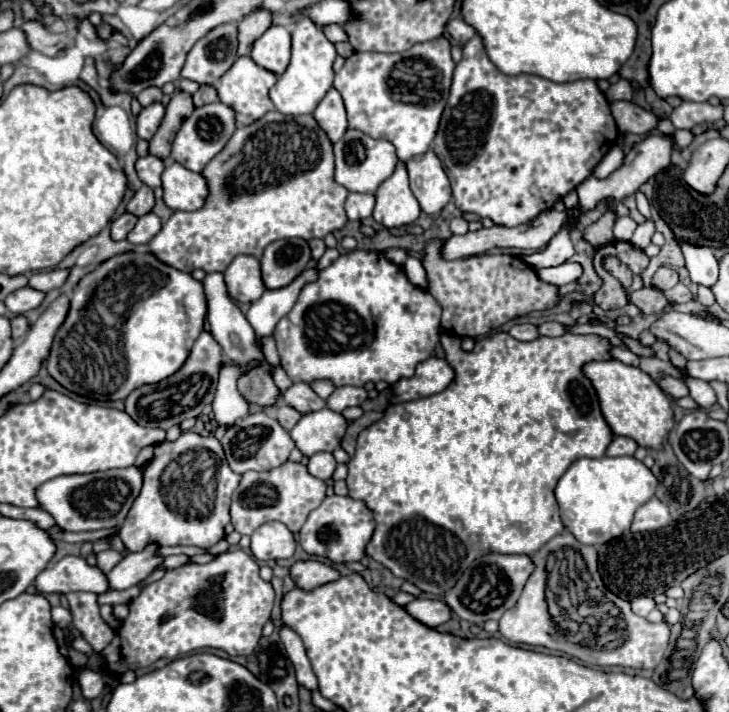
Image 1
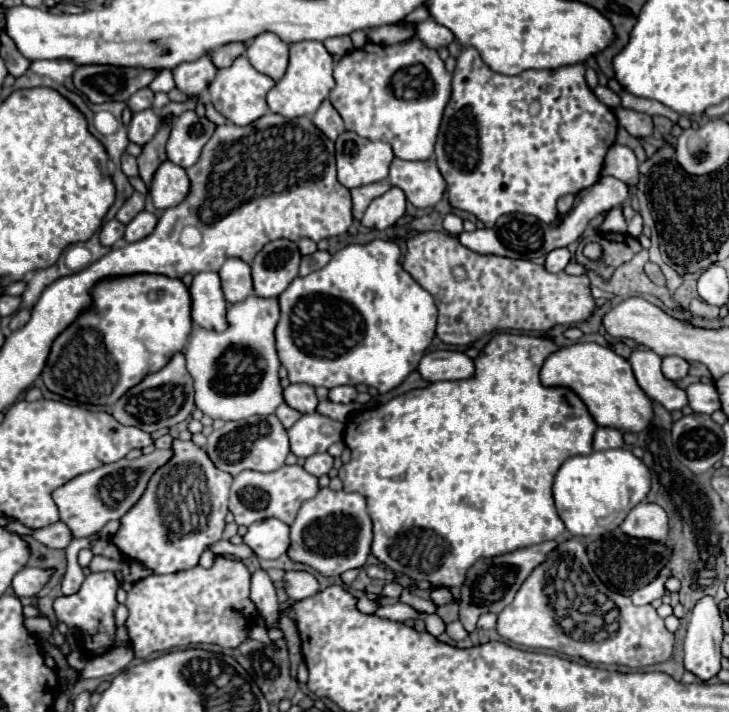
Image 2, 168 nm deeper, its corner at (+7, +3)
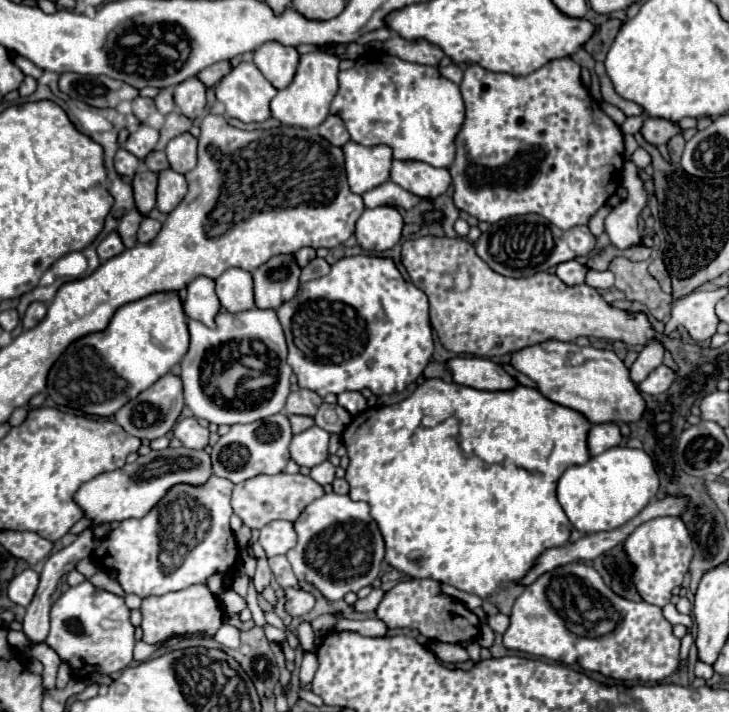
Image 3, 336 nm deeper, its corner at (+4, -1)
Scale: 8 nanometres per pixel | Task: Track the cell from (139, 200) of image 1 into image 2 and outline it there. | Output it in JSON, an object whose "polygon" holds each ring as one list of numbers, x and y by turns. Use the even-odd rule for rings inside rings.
{"polygon":[[134,192,126,202,124,202,124,206,118,210,118,222,122,222,122,224,128,224,138,212,142,212,144,210,144,194,138,194,138,192]]}

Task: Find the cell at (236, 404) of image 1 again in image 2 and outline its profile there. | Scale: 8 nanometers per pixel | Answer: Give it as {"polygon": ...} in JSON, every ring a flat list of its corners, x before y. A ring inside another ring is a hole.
{"polygon":[[250,296,240,304,232,304,228,308,228,328,224,332,214,332,214,330,204,330,204,328,194,328,190,334,190,340,186,344,186,368,194,380,194,402,196,408,202,410,206,416,212,420,244,420,248,416,256,414,272,414,282,402,282,386,280,386,280,360,276,352,276,342,274,342,274,328,278,324,278,300,276,298,258,298]]}

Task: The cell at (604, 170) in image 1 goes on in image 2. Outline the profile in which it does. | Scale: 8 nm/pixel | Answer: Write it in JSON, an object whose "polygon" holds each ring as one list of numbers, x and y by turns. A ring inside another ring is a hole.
{"polygon":[[614,144,610,148,610,154,606,154,606,166,604,166,602,174,604,176,616,176,622,182,626,182,628,186,636,186,638,176,640,176,636,154,628,146]]}

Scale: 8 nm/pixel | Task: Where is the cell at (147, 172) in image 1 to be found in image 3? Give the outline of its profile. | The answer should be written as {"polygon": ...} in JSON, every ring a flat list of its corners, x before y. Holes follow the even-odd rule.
{"polygon":[[117,150,117,154,115,154,115,170,117,170,117,174,119,176,129,176,129,178,133,178,133,174,139,170,139,164,141,164,141,160,137,158,137,156,133,156,133,154,129,154,127,150]]}

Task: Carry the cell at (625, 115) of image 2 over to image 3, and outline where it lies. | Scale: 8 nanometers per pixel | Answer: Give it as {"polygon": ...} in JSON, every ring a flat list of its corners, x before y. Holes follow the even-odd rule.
{"polygon":[[645,118,641,134,649,144,667,144,671,136,675,136,679,132,679,128,669,122,669,120,657,120,657,118]]}

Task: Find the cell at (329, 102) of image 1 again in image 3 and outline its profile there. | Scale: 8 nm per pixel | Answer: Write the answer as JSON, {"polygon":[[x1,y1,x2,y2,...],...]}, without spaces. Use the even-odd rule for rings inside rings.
{"polygon":[[329,114,325,118,325,122,319,126,319,134,329,140,333,146,343,146,345,142,349,142,349,132,345,128,345,124,341,122,341,118]]}

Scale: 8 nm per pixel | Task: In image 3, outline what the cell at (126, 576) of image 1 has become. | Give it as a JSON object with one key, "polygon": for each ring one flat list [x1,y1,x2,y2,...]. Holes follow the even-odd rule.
{"polygon":[[85,580,79,586,71,586,53,602,47,644,63,660,69,660,77,678,85,676,89,666,93,666,91,672,95,670,99,674,113,674,133,662,133,632,135,628,129,622,129,608,125,606,123,598]]}

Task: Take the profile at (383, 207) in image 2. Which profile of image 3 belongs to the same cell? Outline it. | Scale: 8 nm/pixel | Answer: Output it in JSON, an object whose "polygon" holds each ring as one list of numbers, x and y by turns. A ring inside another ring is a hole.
{"polygon":[[379,206,373,210,365,210,357,220,357,242,365,250,389,250,393,248,403,230,403,216,393,206]]}

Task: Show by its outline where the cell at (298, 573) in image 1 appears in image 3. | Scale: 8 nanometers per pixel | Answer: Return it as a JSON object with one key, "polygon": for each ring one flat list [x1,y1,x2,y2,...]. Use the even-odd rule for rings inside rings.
{"polygon":[[285,588,285,598,287,598,287,610,291,612,293,618,303,618,315,604,315,598,307,590,297,590,297,588]]}

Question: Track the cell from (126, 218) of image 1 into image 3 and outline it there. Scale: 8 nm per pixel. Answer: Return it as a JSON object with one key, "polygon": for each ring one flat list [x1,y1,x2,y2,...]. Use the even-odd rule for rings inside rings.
{"polygon":[[111,232,107,238,103,238,101,242,99,242,99,246,97,246,97,254,99,254,99,258,101,258,101,262,105,262,105,260,109,260,109,258,113,258,113,256,117,256,117,254,121,254,125,250,125,246,123,246,123,242,121,242,121,236,117,234,117,232]]}

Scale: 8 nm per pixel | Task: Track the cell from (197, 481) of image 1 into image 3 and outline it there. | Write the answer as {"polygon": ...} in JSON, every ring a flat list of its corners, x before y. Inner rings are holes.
{"polygon":[[217,476,209,478,205,486,177,484,169,488,165,498,161,498,147,516,119,522,117,528,103,538,99,550,93,552,95,562,105,570,117,570,121,588,127,594,137,594,139,598,151,594,161,596,165,592,183,590,191,584,205,584,211,574,223,574,225,586,231,586,231,572,237,562,237,542,229,526,229,518,233,514,231,490,233,482],[161,540,171,544,177,540,177,552,171,550,171,554,161,558,161,552,165,550]]}

